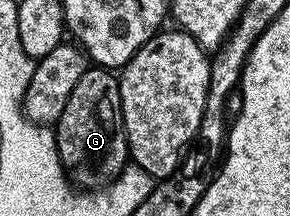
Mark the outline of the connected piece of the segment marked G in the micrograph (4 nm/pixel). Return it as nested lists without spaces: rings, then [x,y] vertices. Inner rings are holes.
[[[87,66],[84,77],[76,81],[76,89],[72,89],[68,105],[64,105],[64,113],[60,113],[53,128],[62,168],[79,188],[105,188],[128,165],[130,150],[126,144],[118,80],[119,76],[113,70]]]

